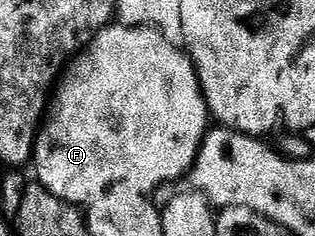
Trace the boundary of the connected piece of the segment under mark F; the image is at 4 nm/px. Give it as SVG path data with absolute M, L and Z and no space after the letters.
M111 24L96 34L94 38L86 45L86 49L81 51L67 65L60 81L57 83L56 89L52 94L52 101L48 107L48 117L45 119L44 125L39 129L38 141L34 144L33 165L38 165L37 181L41 182L48 192L52 193L63 203L73 204L75 207L85 207L94 201L103 189L102 180L106 182L106 174L102 174L102 170L110 168L110 166L154 166L152 170L162 170L162 166L172 168L172 176L178 177L179 180L185 179L190 173L190 169L194 167L194 161L198 158L198 150L202 147L201 142L190 142L190 126L182 126L182 122L154 122L154 114L178 114L178 110L186 110L186 114L190 114L190 110L202 110L202 105L206 103L206 98L202 95L202 85L198 82L198 71L194 68L194 63L181 49L177 50L168 39L154 28L143 28L140 26L124 26L121 24Z

